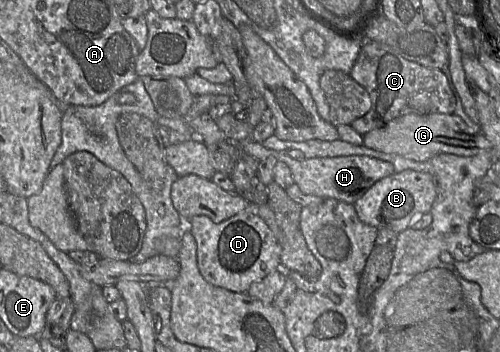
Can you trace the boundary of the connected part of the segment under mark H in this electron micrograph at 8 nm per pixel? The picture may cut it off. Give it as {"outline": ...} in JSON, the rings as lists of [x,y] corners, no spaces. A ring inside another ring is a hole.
{"outline":[[[253,140],[237,144],[242,151],[257,160],[273,156],[278,161],[286,163],[291,170],[294,182],[304,194],[315,195],[324,199],[334,198],[349,204],[354,204],[375,182],[395,173],[394,166],[390,162],[369,156],[351,155],[295,159],[290,157],[287,152],[266,148]]]}

